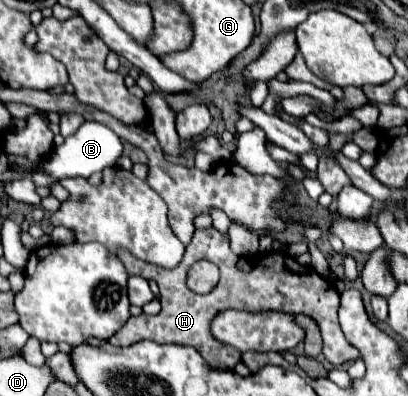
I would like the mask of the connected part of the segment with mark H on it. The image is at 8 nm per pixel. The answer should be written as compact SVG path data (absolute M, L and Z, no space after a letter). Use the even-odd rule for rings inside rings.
M209 228L209 230L195 230L193 240L185 248L183 260L171 270L159 268L155 264L147 264L143 260L137 260L125 248L119 248L117 256L125 264L129 274L137 274L137 276L143 276L143 278L149 278L149 280L153 278L157 282L157 286L161 290L159 300L161 300L163 312L159 312L157 316L141 314L137 318L129 318L111 336L109 342L113 346L133 346L141 340L151 340L151 342L161 342L161 344L183 344L183 346L193 346L211 366L235 368L235 364L239 362L241 352L237 352L237 348L233 348L229 344L223 344L223 342L215 340L213 334L211 334L211 320L219 312L235 308L235 310L247 310L247 312L259 312L261 310L261 312L305 314L305 316L309 316L317 322L317 326L321 330L321 336L323 336L323 354L333 366L341 366L345 362L353 362L353 360L359 358L359 350L353 348L345 340L345 336L339 328L339 320L337 320L339 292L335 290L335 286L321 280L319 274L311 268L307 270L307 276L295 272L293 266L291 266L295 262L283 252L263 254L259 264L255 264L253 272L243 274L235 266L237 256L229 248L229 238L221 232L217 232L215 228ZM197 260L209 260L209 262L217 264L219 270L221 270L219 284L207 296L197 296L185 284L185 274L189 270L189 264L195 264Z

